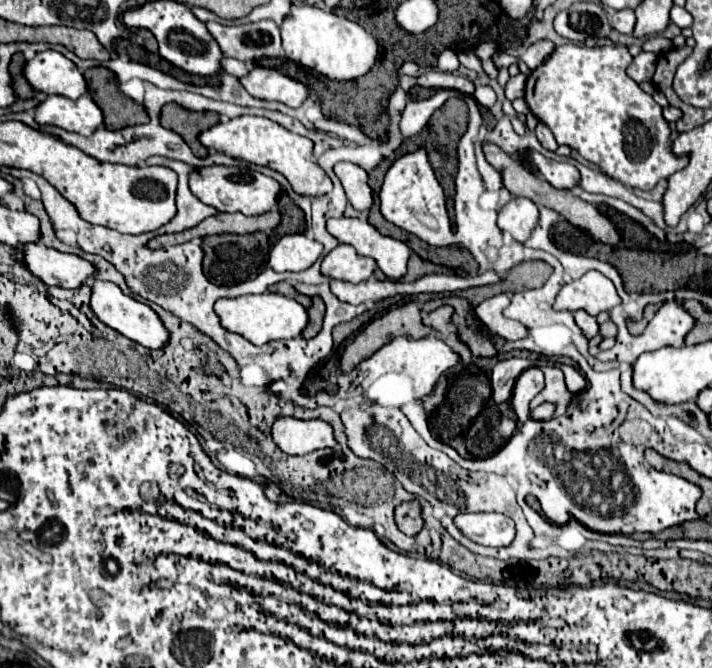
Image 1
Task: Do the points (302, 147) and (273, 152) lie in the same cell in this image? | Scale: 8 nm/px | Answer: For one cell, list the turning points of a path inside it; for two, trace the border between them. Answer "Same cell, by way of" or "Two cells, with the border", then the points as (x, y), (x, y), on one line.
Same cell, by way of (284, 145)

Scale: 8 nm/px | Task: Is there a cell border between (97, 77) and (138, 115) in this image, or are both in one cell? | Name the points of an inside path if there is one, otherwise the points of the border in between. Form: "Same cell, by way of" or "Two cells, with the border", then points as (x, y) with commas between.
Same cell, by way of (113, 102)

